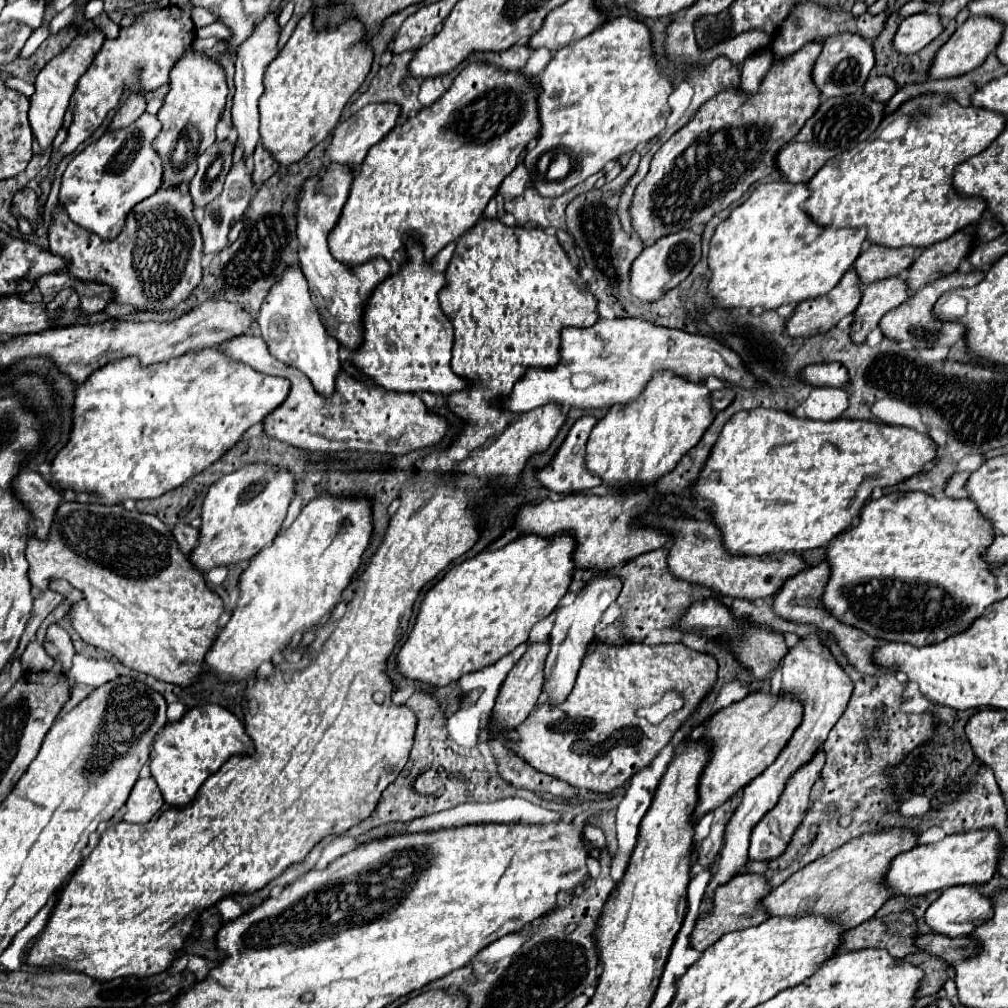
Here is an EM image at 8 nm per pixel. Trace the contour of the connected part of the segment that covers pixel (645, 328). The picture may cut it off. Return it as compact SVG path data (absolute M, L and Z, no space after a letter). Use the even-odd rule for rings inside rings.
M599 319L593 327L587 329L575 329L575 327L565 327L561 331L561 361L553 369L529 369L525 377L521 377L515 383L515 393L511 393L501 405L509 411L515 413L527 413L535 407L541 407L545 403L559 403L567 407L583 407L583 409L601 409L601 407L611 407L611 405L623 405L629 403L631 399L637 399L645 385L649 383L651 375L659 369L669 369L675 371L677 375L683 375L687 381L699 383L705 381L709 375L715 375L721 381L735 383L745 389L759 387L761 383L747 371L743 361L739 359L737 353L727 349L725 345L717 343L715 339L703 337L703 335L691 335L679 329L667 329L659 325L651 325L641 319Z

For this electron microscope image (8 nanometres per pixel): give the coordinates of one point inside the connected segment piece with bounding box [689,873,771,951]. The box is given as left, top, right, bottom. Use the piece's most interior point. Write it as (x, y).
(738, 905)

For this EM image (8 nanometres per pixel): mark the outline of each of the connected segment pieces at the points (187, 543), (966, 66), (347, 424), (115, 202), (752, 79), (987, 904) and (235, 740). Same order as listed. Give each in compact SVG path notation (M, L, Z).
M177 525L177 527L173 529L173 535L175 535L177 543L179 543L179 549L181 549L185 555L189 555L189 553L195 549L195 543L197 543L197 539L199 539L199 529L195 529L195 527L191 527L191 525Z
M971 15L963 25L957 27L957 31L951 35L951 39L935 55L935 61L931 65L931 77L935 77L935 79L959 77L963 73L969 73L975 67L979 67L983 63L983 59L987 59L987 55L993 53L995 47L999 45L999 39L1003 35L1003 27L1005 25L1003 23L995 23L995 19L973 17Z
M241 335L221 345L223 351L235 359L243 361L255 371L287 377L291 381L291 393L281 407L265 417L265 433L297 449L309 451L375 451L389 455L405 455L415 449L439 443L447 431L447 421L439 415L427 411L419 395L395 393L377 385L359 383L351 379L345 371L337 375L337 385L331 397L321 397L311 381L299 371L281 361L277 361L265 341L259 335Z
M143 113L123 129L107 129L69 163L63 175L59 203L75 225L97 233L101 239L115 239L115 235L119 235L131 207L161 187L163 163L153 149L159 131L161 123L157 115Z
M770 51L759 52L746 58L742 65L740 87L746 93L756 93L763 77L771 67L773 54Z
M973 885L941 891L925 913L927 925L935 933L949 937L967 937L969 931L983 925L993 915L993 903Z
M215 703L195 705L181 719L167 723L153 741L153 757L149 761L151 777L157 781L167 805L179 807L195 799L203 781L213 775L231 755L251 753L251 739L243 723L225 707Z

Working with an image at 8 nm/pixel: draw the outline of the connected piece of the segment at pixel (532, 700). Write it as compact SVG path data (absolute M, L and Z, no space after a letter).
M539 641L539 643L531 643L527 645L525 655L515 663L515 667L509 671L507 679L503 681L503 687L499 691L499 697L495 701L495 709L493 709L493 729L497 731L509 731L513 727L517 727L519 723L523 723L527 719L527 715L531 713L531 709L535 709L539 695L543 691L543 663L547 659L547 651L549 651L549 641Z

